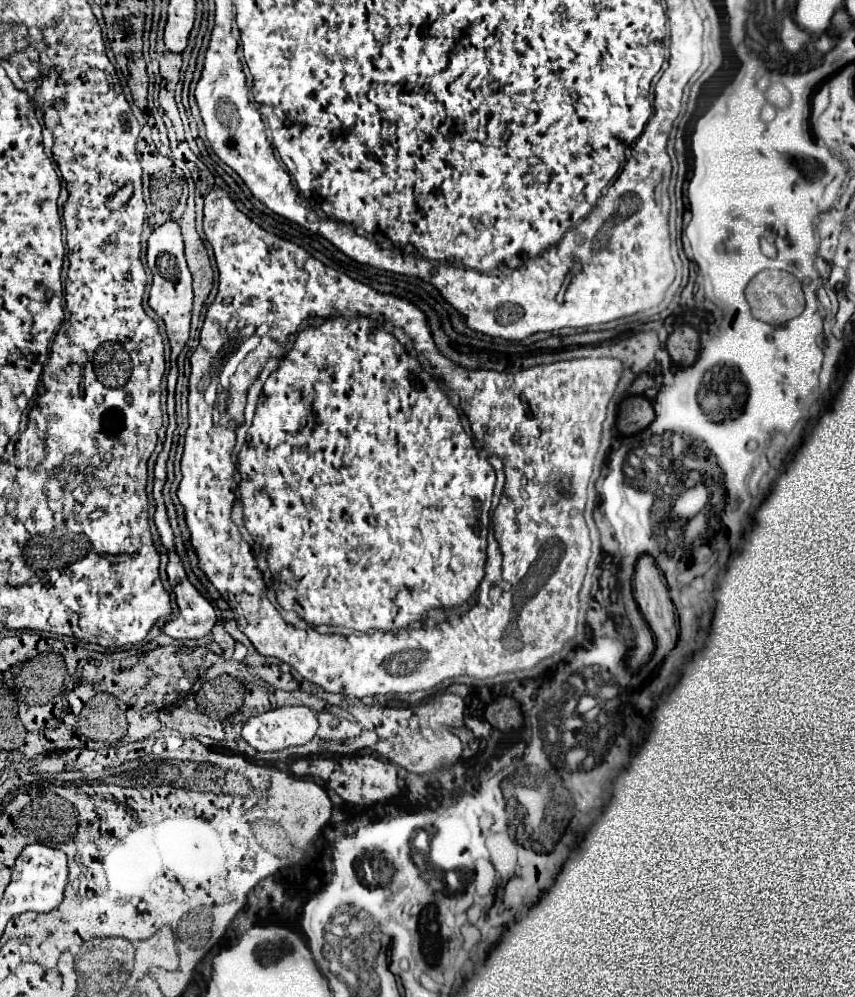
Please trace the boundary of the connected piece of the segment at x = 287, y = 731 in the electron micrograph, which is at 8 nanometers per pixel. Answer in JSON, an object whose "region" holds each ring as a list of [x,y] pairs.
{"region":[[[294,705],[294,707],[278,707],[268,713],[250,717],[248,723],[242,727],[242,739],[258,751],[282,751],[286,747],[306,745],[318,731],[316,713],[310,707]]]}

